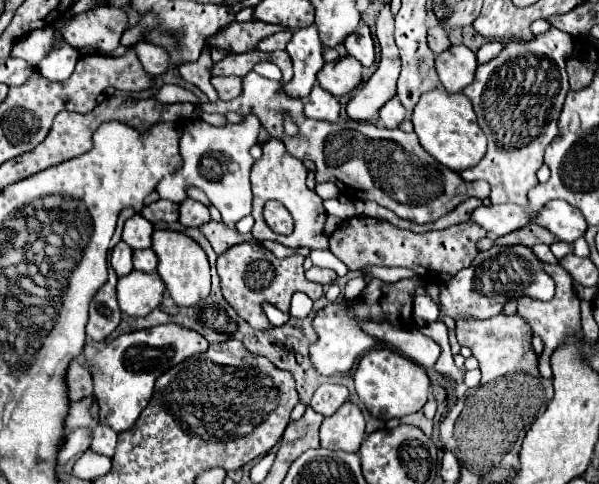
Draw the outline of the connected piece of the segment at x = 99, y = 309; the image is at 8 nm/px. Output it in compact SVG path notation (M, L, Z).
M109 269L109 281L97 291L97 295L91 301L87 337L91 337L93 341L105 341L121 323L121 309L115 297L117 279L117 273Z

